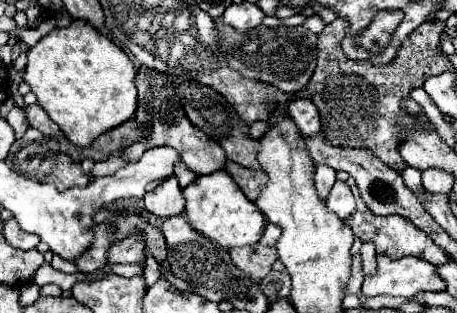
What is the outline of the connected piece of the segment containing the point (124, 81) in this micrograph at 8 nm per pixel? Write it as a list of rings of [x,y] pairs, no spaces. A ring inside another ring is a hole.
[[[76,19],[64,29],[54,29],[46,37],[42,37],[28,51],[28,65],[24,71],[24,81],[30,85],[32,93],[38,97],[40,107],[50,115],[50,119],[64,131],[64,135],[80,147],[90,147],[94,139],[102,133],[126,123],[126,119],[134,117],[138,107],[138,89],[136,89],[136,69],[130,57],[116,47],[106,35],[94,29],[90,23]]]

